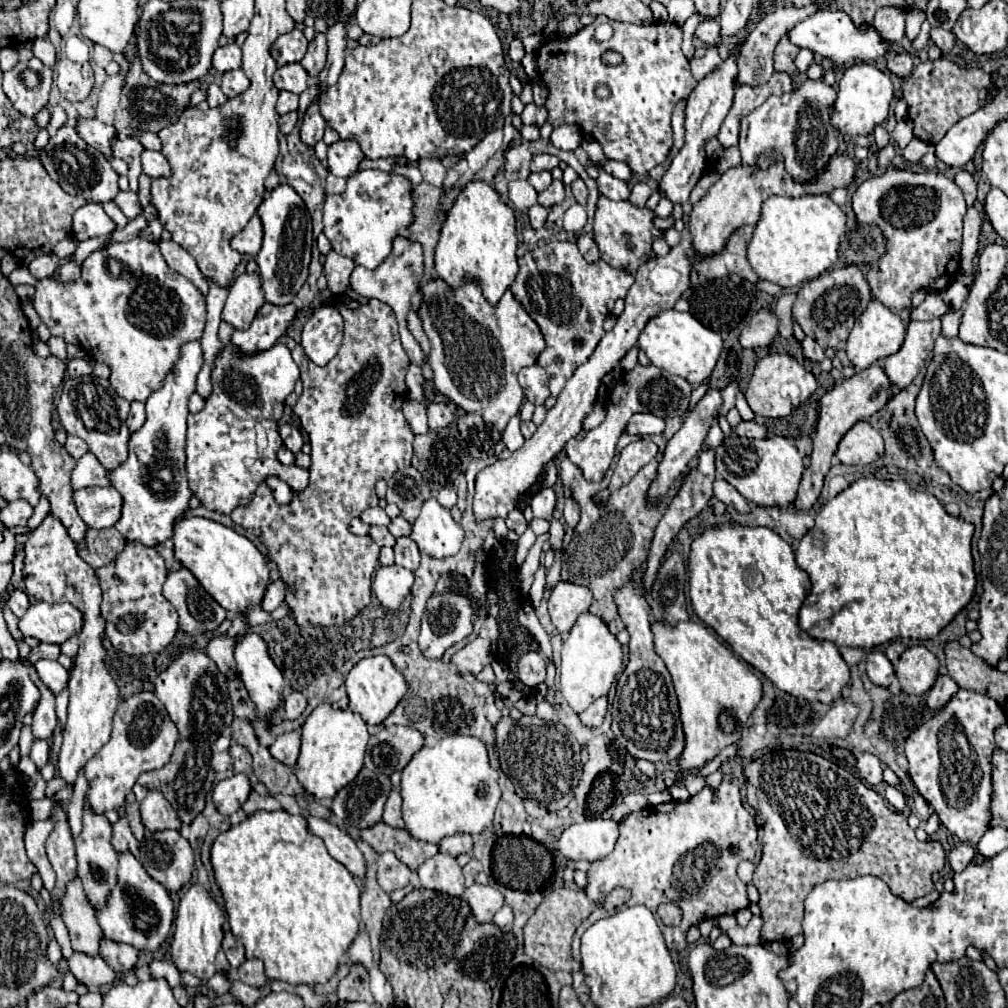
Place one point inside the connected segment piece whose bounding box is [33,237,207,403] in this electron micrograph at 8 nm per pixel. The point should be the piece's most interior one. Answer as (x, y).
(129, 309)

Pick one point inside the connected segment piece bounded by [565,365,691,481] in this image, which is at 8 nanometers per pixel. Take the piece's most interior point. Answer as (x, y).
(648, 389)

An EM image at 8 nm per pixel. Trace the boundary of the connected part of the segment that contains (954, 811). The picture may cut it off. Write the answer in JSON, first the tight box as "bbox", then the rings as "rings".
{"bbox":[905,689,1003,848],"rings":[[[959,689],[933,719],[915,729],[905,741],[905,755],[909,759],[909,777],[913,785],[921,797],[933,805],[941,823],[962,842],[968,842],[974,848],[981,835],[989,829],[987,821],[991,819],[991,813],[987,813],[987,805],[991,801],[991,753],[995,749],[993,731],[995,725],[1003,725],[1003,721],[1003,709],[993,697],[973,689]]]}

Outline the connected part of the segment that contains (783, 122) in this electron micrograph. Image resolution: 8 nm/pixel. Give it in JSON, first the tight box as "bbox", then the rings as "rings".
{"bbox":[739,79,837,183],"rings":[[[807,79],[799,83],[791,93],[781,97],[769,97],[759,109],[743,117],[739,149],[741,165],[767,169],[773,163],[783,161],[785,171],[797,183],[815,181],[829,165],[829,159],[837,153],[837,135],[831,127],[831,107],[837,99],[837,89],[823,79]]]}

